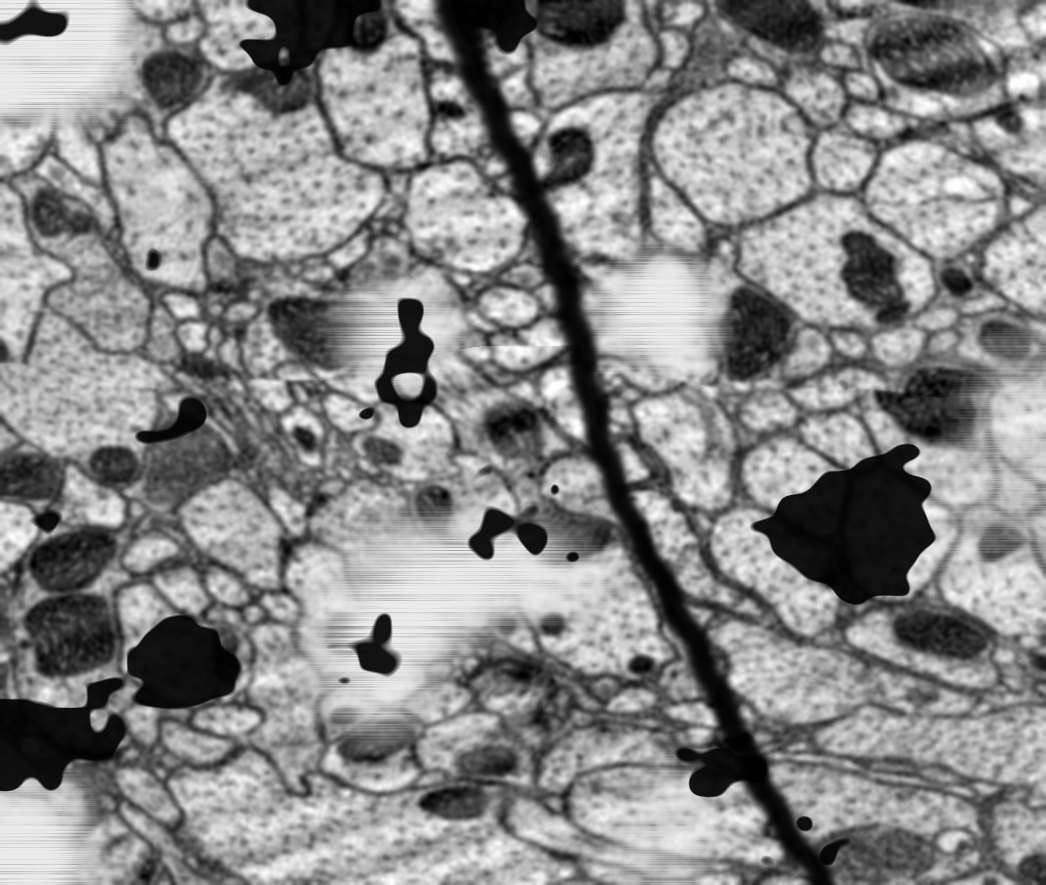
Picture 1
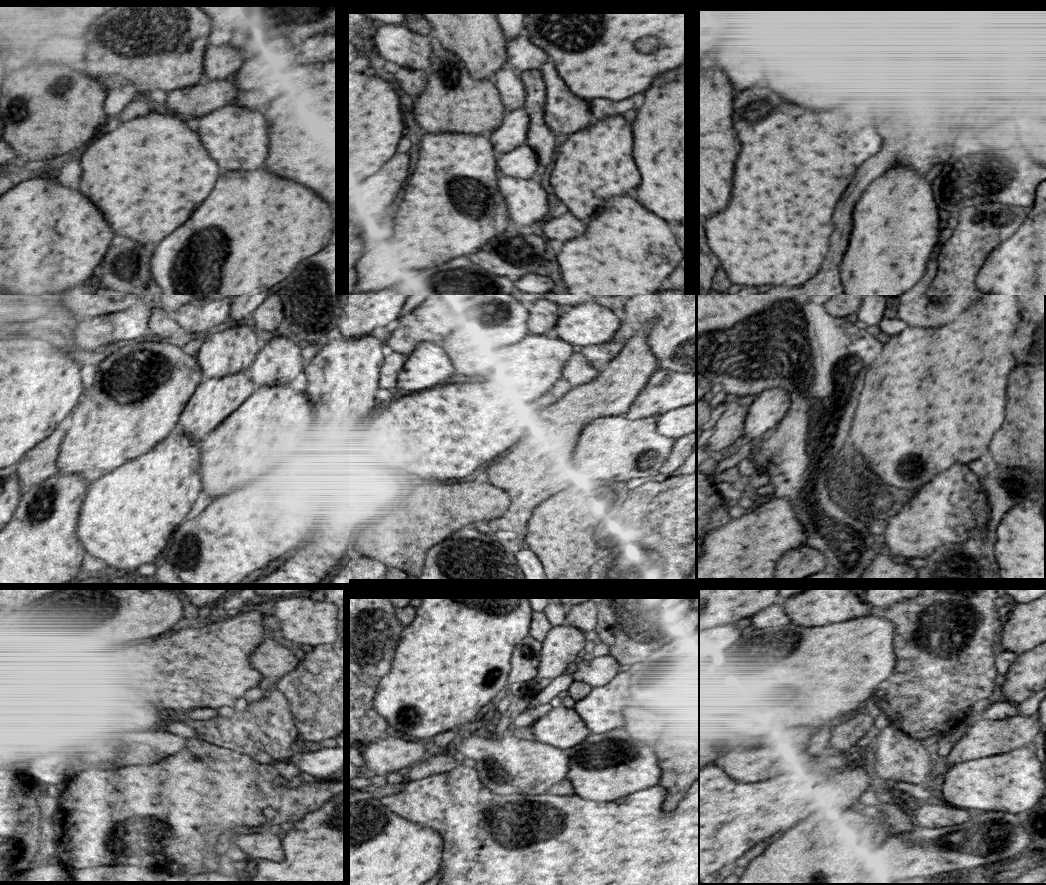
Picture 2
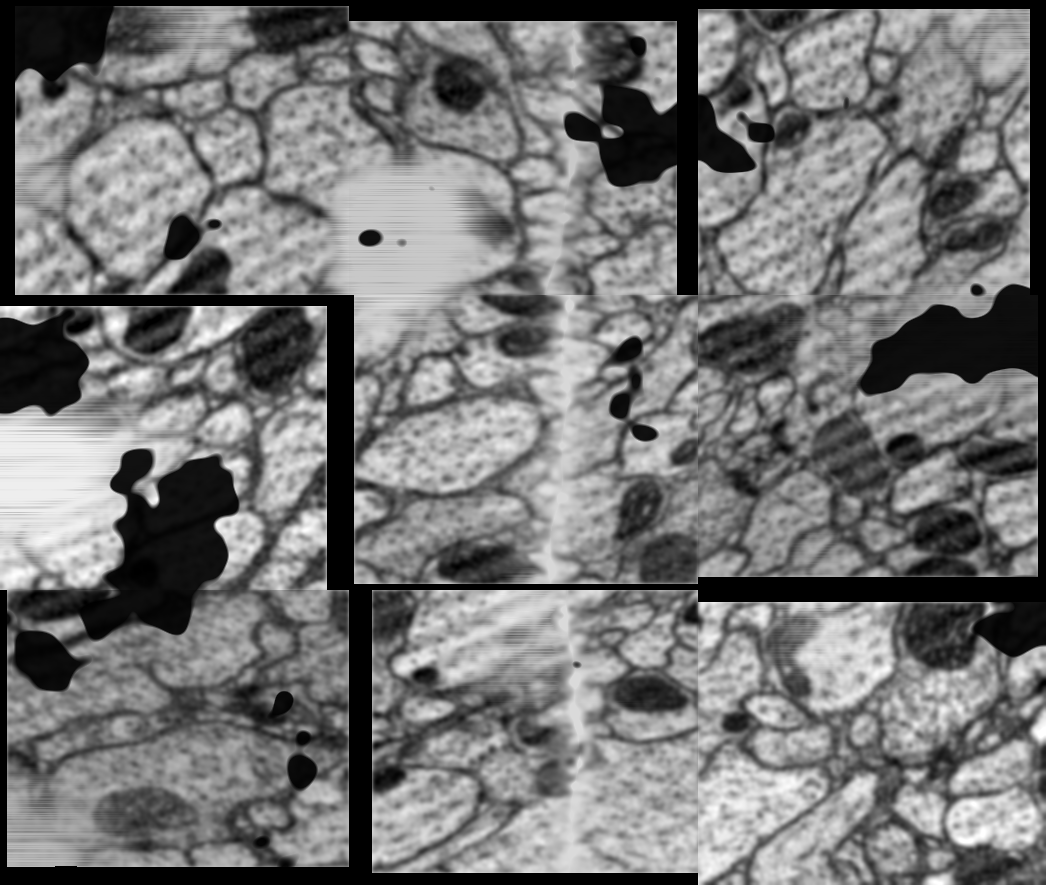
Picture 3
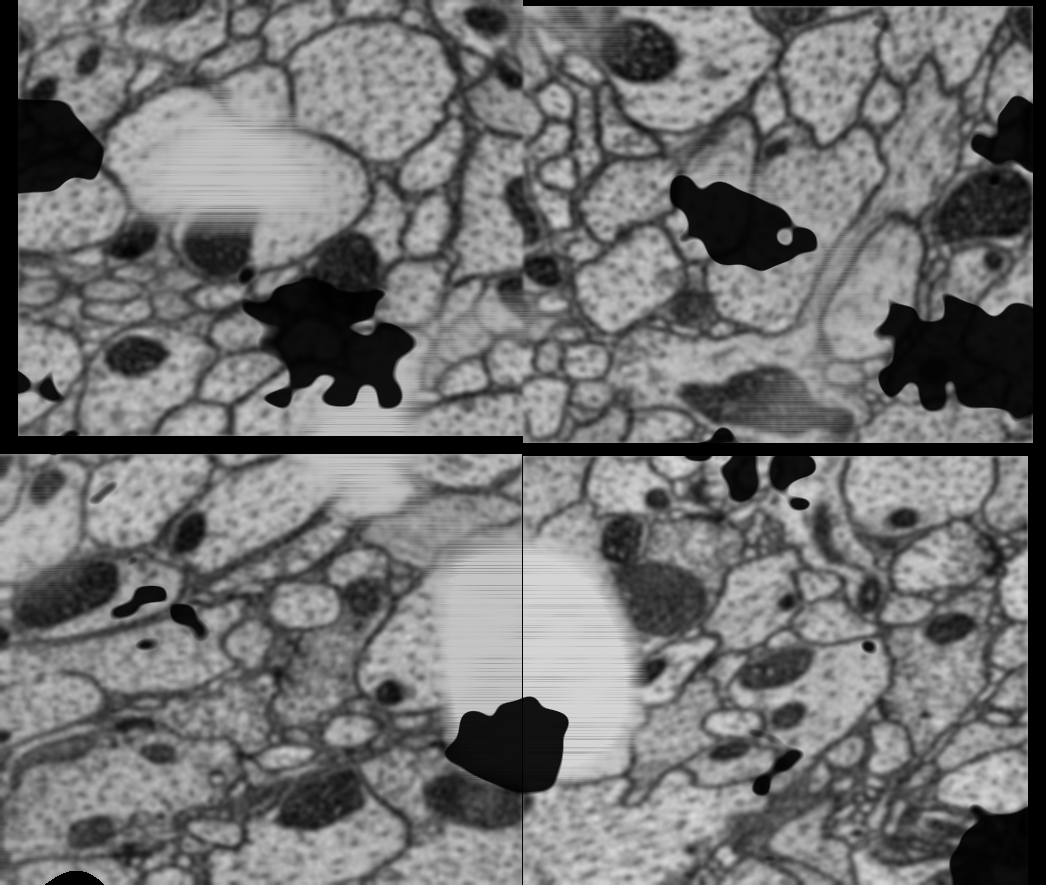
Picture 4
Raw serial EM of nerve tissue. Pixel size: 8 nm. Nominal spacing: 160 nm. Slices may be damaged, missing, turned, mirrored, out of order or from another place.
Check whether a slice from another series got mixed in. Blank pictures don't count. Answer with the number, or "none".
none

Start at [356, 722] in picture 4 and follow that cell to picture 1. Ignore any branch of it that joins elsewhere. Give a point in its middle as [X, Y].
[635, 700]

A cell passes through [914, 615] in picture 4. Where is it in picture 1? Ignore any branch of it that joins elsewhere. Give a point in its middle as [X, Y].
[147, 551]

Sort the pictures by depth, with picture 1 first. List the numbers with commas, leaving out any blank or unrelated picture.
1, 3, 2, 4

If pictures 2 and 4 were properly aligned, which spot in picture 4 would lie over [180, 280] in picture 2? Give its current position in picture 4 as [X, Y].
[190, 262]

